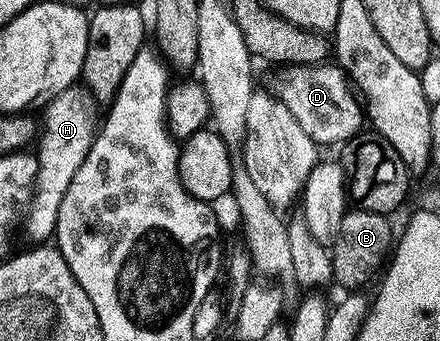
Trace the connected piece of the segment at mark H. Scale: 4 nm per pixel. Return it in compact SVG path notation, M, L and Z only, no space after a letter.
M76 86L65 90L60 96L46 105L41 116L41 139L37 148L41 153L44 165L51 164L51 176L40 175L35 186L35 195L31 197L27 216L27 236L31 242L47 242L56 235L59 227L59 211L61 202L65 202L65 194L69 194L69 186L73 178L77 178L77 170L85 162L91 147L95 145L97 120L91 117L93 97L86 87Z

